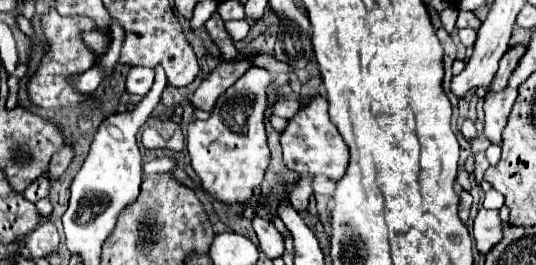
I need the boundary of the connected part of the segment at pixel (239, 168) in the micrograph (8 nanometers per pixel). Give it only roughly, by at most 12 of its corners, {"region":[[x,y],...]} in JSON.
{"region":[[254,66],[188,124],[204,190],[252,198],[268,170],[270,72]]}

